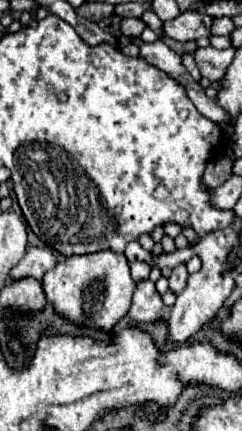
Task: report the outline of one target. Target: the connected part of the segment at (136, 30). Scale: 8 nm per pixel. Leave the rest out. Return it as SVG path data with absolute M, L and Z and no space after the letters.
M125 19L121 25L121 31L129 37L139 37L143 33L143 29L145 29L145 25L139 19Z

